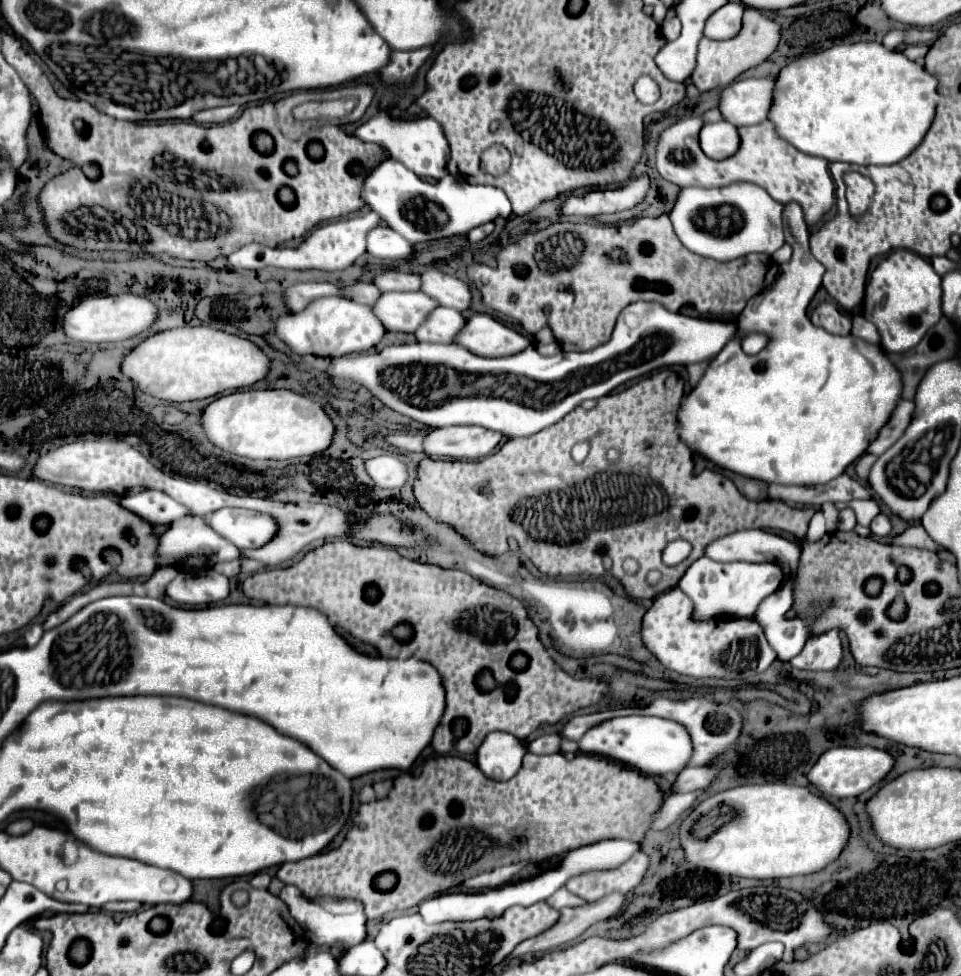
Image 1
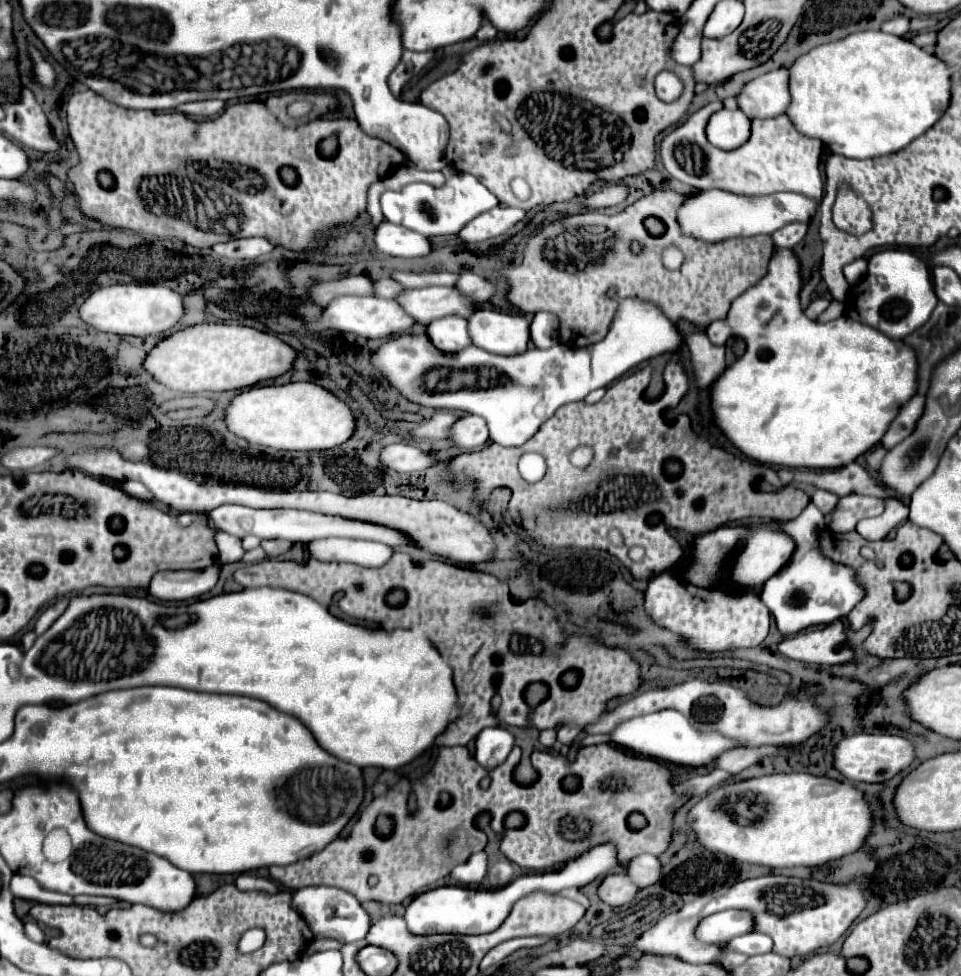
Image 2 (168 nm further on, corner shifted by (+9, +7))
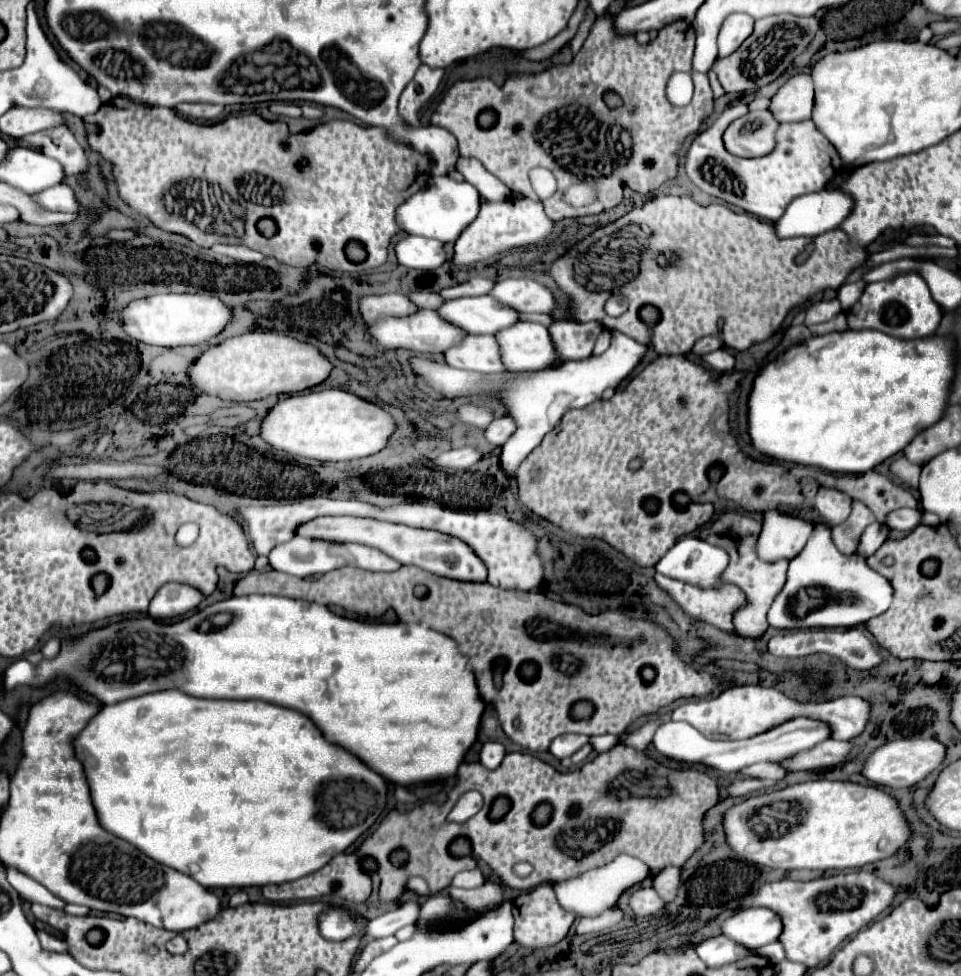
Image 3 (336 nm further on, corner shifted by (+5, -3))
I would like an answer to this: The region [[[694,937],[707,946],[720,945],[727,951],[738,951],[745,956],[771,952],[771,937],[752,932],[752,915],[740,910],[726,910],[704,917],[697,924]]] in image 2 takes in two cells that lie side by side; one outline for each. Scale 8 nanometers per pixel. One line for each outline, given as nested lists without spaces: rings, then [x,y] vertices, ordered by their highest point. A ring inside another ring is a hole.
[[[726,910],[704,917],[701,922],[697,924],[694,937],[703,945],[715,946],[717,944],[725,948],[727,942],[749,932],[752,932],[752,915],[749,914],[749,912]]]
[[[749,932],[727,942],[725,949],[727,949],[727,951],[732,950],[734,952],[744,953],[744,955],[748,957],[771,952],[773,945],[774,942],[768,935]]]

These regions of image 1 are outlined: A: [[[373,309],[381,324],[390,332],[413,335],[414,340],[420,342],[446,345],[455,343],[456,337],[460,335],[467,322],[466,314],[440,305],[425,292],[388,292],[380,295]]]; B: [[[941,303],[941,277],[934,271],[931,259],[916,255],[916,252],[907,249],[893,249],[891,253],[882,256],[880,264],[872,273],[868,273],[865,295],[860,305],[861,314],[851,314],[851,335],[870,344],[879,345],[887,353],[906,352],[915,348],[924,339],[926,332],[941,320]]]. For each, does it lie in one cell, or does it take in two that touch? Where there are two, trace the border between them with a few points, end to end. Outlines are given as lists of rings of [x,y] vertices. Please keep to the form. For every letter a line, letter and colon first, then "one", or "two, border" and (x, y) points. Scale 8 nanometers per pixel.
A: two, border (441, 305), (425, 319), (413, 335)
B: two, border (860, 314), (876, 328), (879, 344)

